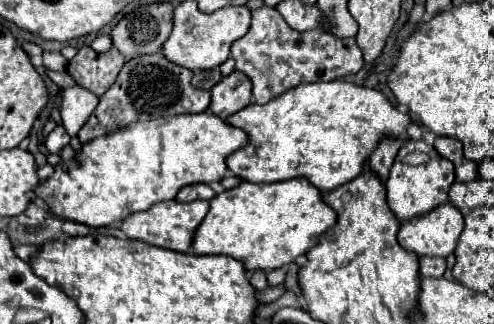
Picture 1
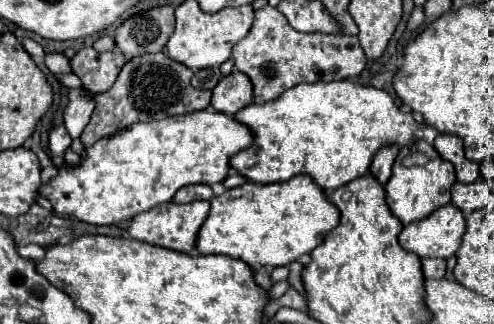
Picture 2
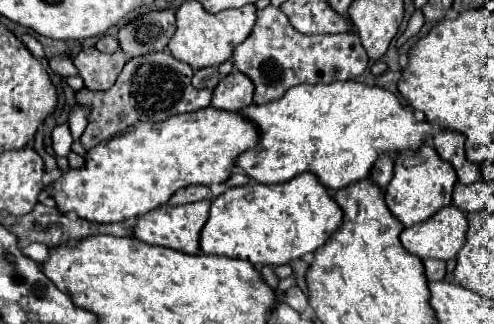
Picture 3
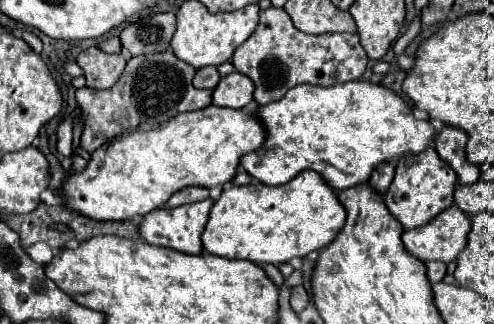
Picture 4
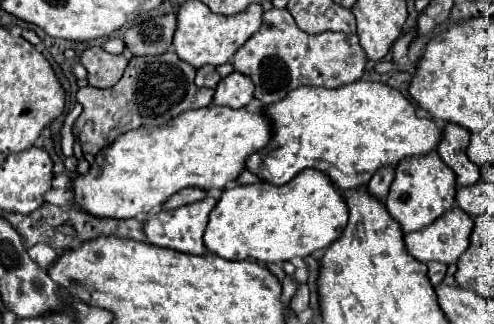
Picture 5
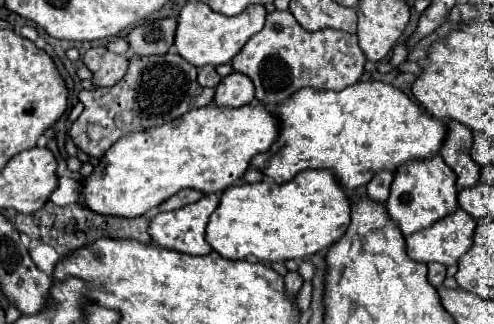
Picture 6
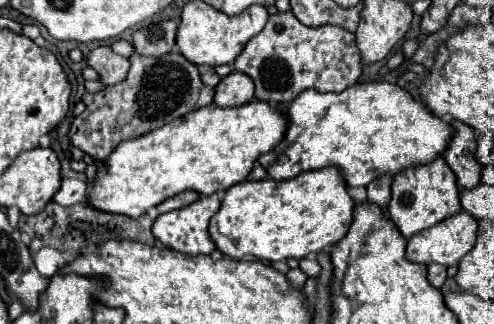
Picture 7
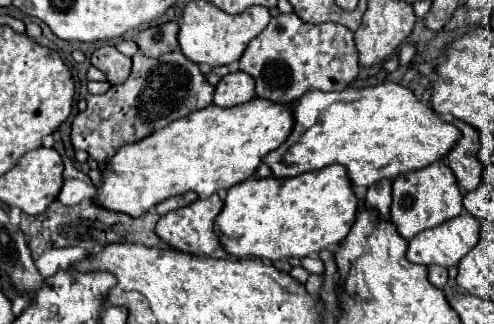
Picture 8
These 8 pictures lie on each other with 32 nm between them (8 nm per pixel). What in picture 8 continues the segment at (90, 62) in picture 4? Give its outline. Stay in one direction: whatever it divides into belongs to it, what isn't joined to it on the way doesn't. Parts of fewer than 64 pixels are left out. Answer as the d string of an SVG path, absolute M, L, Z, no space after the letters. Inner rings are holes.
M102 46L92 52L90 62L94 68L104 72L108 84L120 84L128 78L132 70L132 60L114 50L114 46Z

